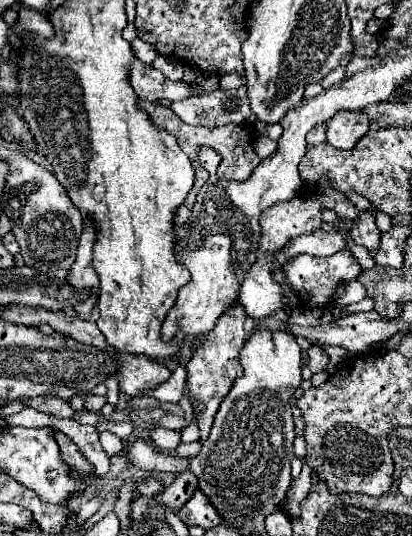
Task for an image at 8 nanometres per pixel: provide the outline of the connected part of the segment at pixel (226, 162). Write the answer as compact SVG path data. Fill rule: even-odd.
M140 100L138 104L140 104L140 108L144 108L144 110L150 114L150 118L152 118L152 122L154 122L156 126L162 126L164 130L168 130L170 134L176 136L180 148L182 148L184 154L190 158L190 162L192 162L192 166L194 166L194 170L196 170L196 182L194 182L190 194L186 196L186 202L178 208L176 226L182 226L182 224L190 218L192 206L194 206L194 202L196 202L196 194L198 194L200 186L208 180L208 172L198 164L198 148L200 148L200 146L212 146L212 148L222 156L222 162L220 162L220 166L218 166L218 170L216 170L216 176L218 176L218 178L224 178L224 180L246 180L246 178L252 174L252 170L260 164L260 158L256 156L256 152L254 152L254 148L252 148L252 140L254 140L256 132L254 132L254 128L252 128L250 124L244 124L244 126L226 124L226 126L216 126L216 128L188 126L186 122L182 122L182 120L172 112L172 108L160 106L160 104L150 102L150 100Z

